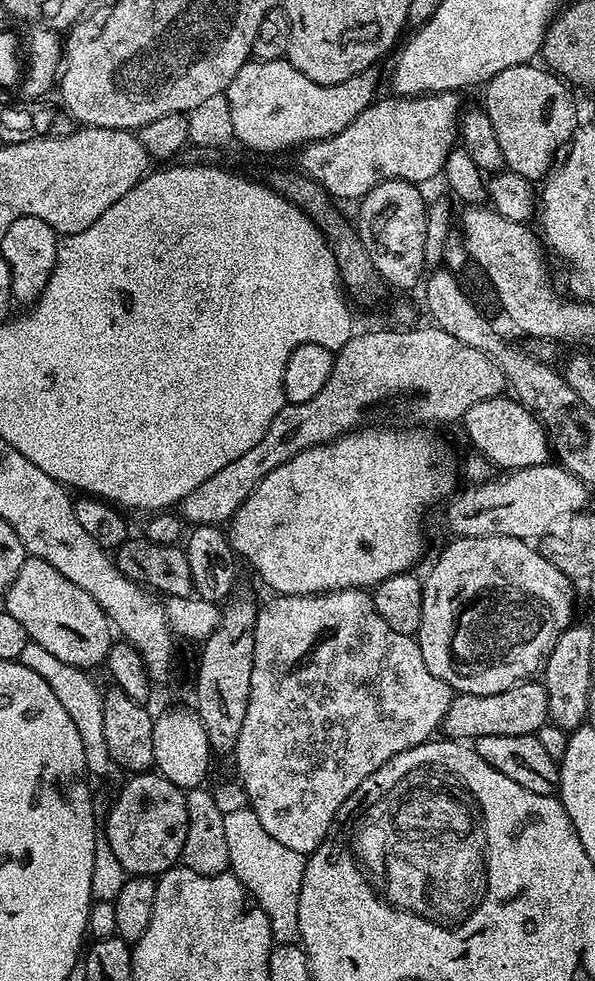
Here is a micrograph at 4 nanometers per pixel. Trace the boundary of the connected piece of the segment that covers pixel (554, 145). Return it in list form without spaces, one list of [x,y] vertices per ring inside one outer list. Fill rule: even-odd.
[[[536,62],[510,66],[483,85],[482,107],[494,125],[507,171],[533,182],[543,181],[553,171],[556,151],[571,141],[578,127],[576,104],[568,91],[565,81]]]

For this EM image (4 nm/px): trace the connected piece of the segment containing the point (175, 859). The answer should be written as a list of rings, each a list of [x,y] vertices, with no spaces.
[[[156,770],[129,775],[119,788],[120,793],[108,812],[108,821],[102,824],[103,839],[107,840],[110,850],[114,850],[114,858],[122,862],[129,876],[159,878],[182,860],[188,829],[186,792]]]

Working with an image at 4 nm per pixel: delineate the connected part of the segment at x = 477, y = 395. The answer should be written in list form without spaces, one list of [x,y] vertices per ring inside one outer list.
[[[427,326],[428,328],[408,328],[405,332],[360,332],[357,331],[340,348],[335,349],[332,361],[332,373],[326,378],[326,386],[310,398],[310,402],[298,402],[297,404],[285,403],[278,414],[274,414],[274,422],[266,426],[266,434],[255,444],[234,458],[202,482],[186,498],[180,501],[178,512],[189,525],[215,524],[224,526],[232,519],[232,515],[254,494],[258,482],[270,474],[278,466],[290,462],[302,450],[310,450],[319,444],[329,444],[344,436],[348,432],[357,431],[361,426],[367,425],[368,420],[375,412],[381,412],[384,416],[408,416],[413,425],[436,426],[432,424],[448,424],[451,420],[463,421],[464,415],[470,410],[470,406],[478,406],[478,402],[486,402],[490,398],[501,395],[506,388],[504,372],[495,364],[489,356],[474,350],[474,346],[466,346],[466,342],[458,342],[458,338],[450,338],[440,328]]]

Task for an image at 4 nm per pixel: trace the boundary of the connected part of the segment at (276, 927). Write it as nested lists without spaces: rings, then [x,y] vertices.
[[[251,807],[224,814],[226,848],[229,851],[229,869],[242,882],[249,895],[271,922],[273,941],[279,944],[295,944],[299,941],[298,894],[301,892],[307,856],[288,849],[282,842],[271,838],[258,821]]]

